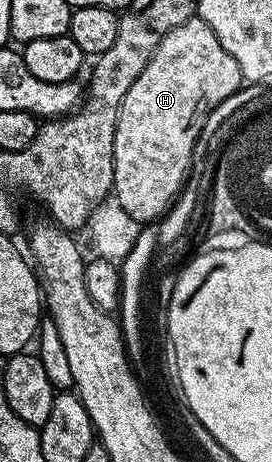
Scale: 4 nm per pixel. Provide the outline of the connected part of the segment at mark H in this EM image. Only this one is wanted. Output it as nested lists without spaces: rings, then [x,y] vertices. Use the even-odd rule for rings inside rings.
[[[200,18],[183,22],[183,26],[175,26],[175,30],[159,42],[143,74],[139,74],[131,90],[127,90],[127,98],[123,98],[115,126],[112,195],[140,225],[148,225],[148,220],[160,221],[172,208],[173,201],[185,184],[185,177],[191,171],[189,163],[193,160],[193,148],[198,147],[197,139],[203,126],[211,120],[211,113],[217,109],[219,102],[235,94],[242,84],[239,62],[223,50],[223,42],[215,38],[215,30],[211,30],[207,22]]]

